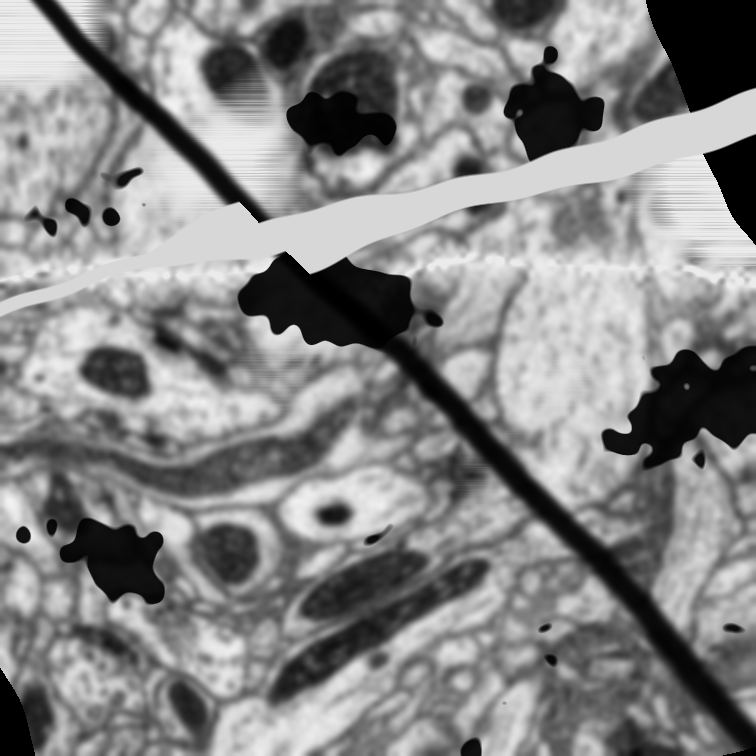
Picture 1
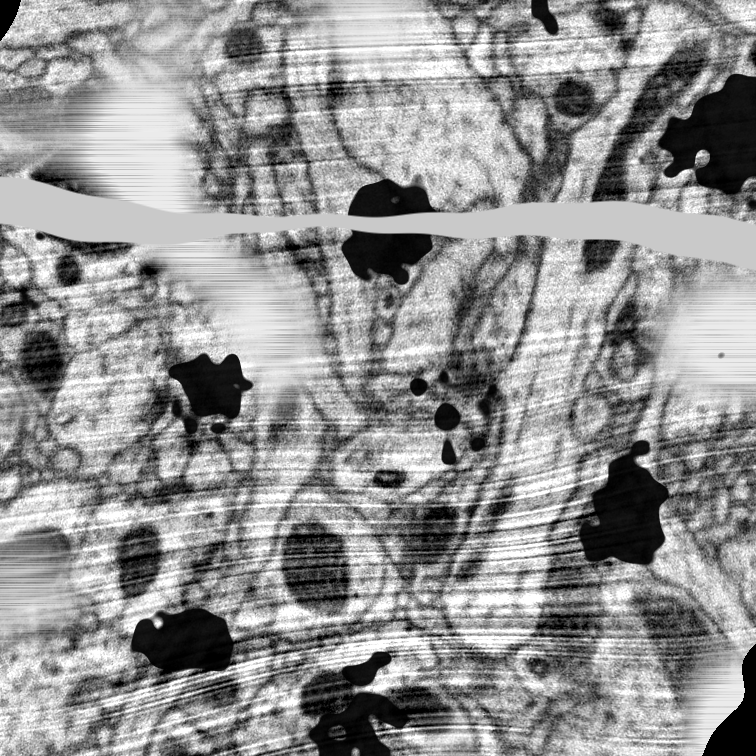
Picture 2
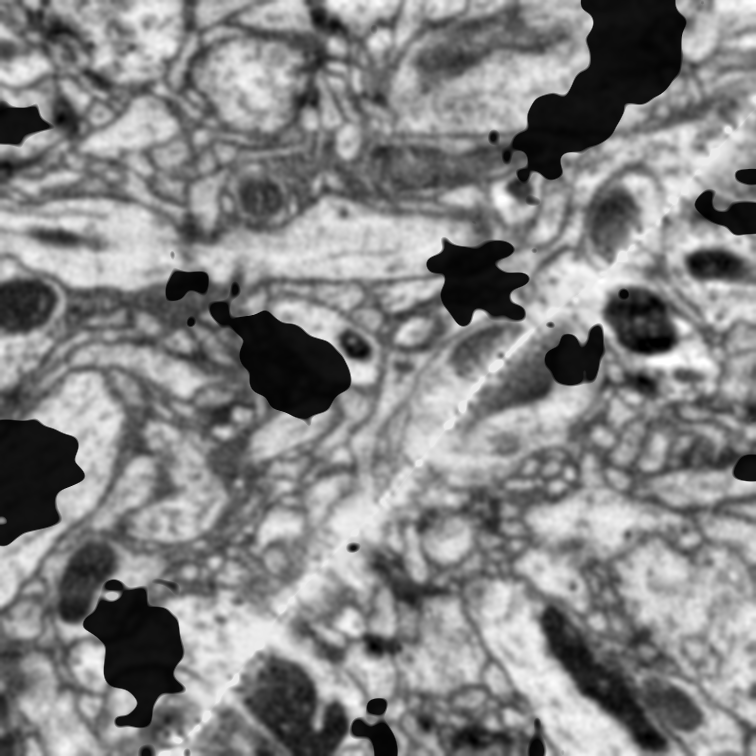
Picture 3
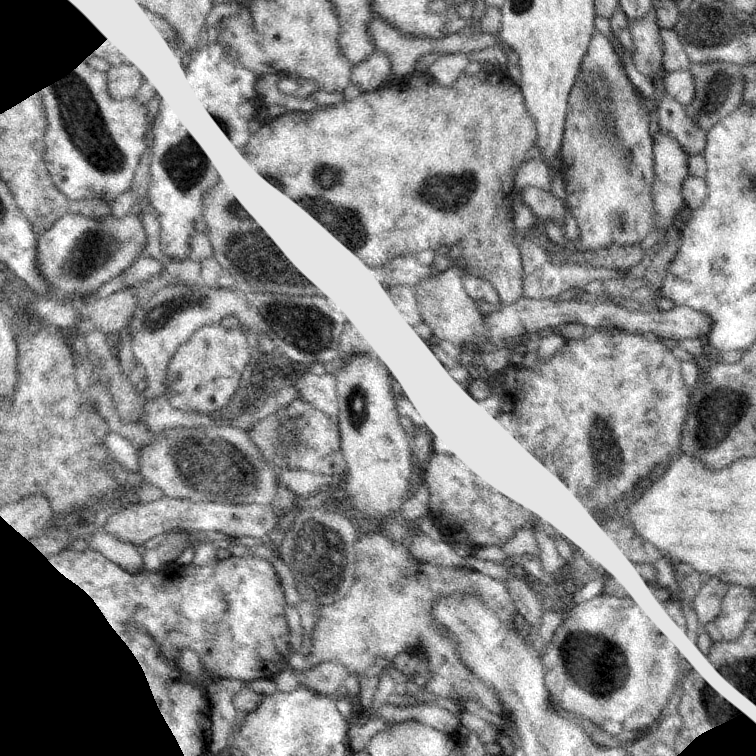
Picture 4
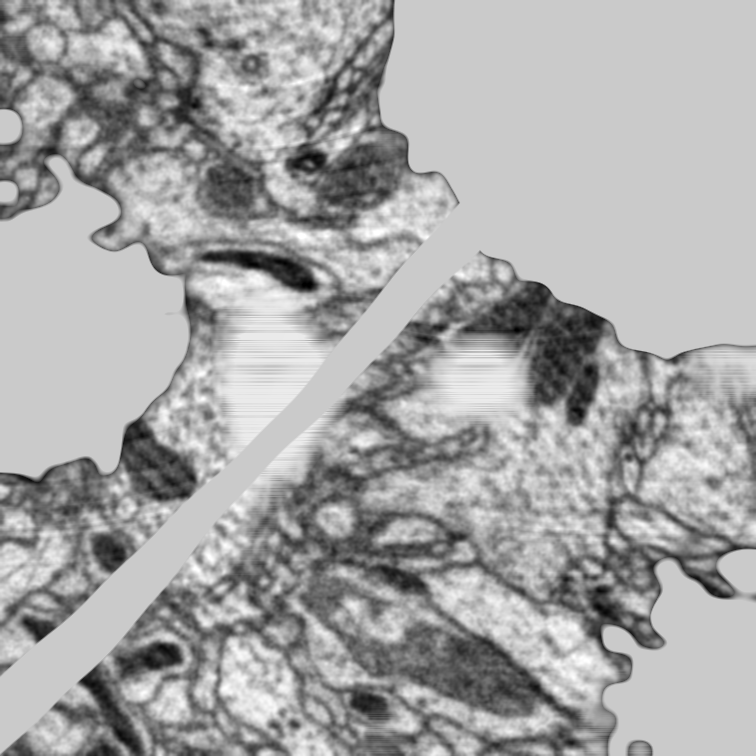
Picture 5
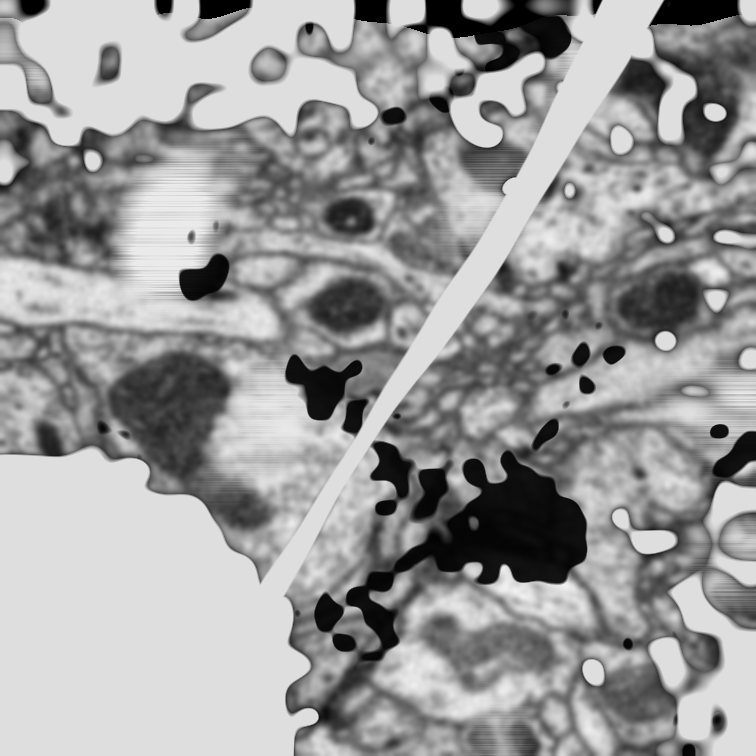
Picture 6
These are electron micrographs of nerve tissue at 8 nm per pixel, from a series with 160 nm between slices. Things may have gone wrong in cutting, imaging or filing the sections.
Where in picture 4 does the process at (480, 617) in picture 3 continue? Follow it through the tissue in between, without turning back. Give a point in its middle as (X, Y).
(549, 16)

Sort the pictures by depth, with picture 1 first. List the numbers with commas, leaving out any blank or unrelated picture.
1, 2, 3, 4, 5, 6

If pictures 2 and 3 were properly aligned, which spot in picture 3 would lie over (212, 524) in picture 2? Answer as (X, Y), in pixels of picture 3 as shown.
(503, 484)

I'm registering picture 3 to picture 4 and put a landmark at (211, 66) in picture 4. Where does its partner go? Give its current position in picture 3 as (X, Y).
(694, 358)

